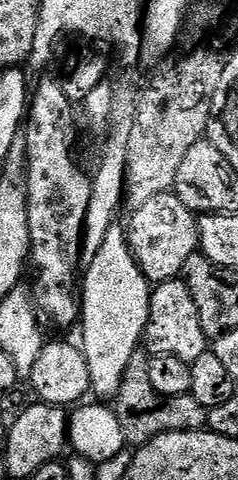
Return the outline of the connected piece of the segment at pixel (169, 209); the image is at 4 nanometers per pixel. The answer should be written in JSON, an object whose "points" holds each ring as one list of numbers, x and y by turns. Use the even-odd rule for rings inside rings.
{"points":[[167,191,135,208,131,214,132,220,126,223,128,244,149,284,181,278,186,261,200,251,200,224,196,212,182,205,172,191]]}

